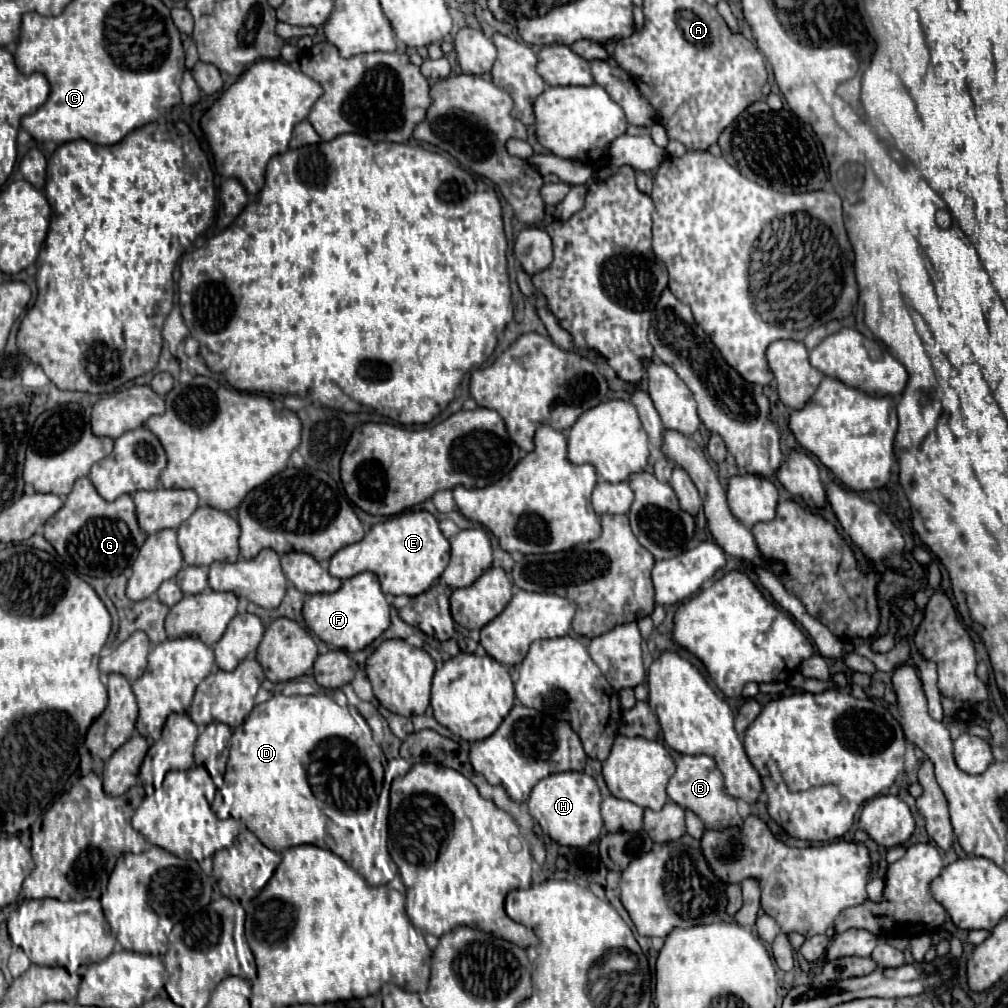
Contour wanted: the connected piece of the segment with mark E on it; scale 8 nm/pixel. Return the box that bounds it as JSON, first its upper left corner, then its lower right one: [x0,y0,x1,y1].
[330,510,450,596]

